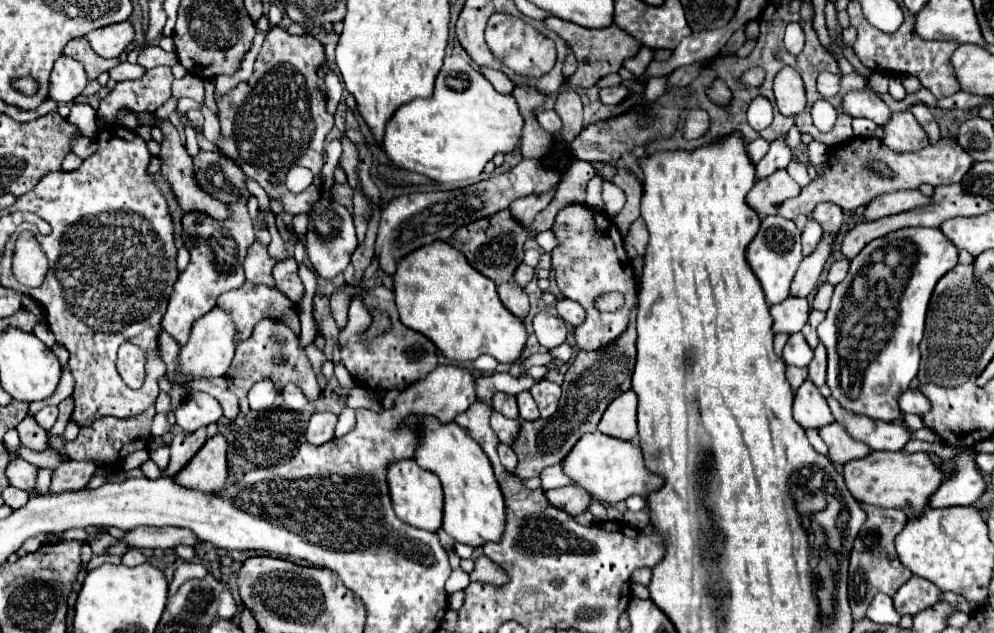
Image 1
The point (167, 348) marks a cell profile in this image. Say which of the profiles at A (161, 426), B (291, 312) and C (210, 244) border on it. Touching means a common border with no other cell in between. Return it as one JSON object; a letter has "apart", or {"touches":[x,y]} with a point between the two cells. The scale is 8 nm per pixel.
{"A":"apart","B":"apart","C":{"touches":[171,335]}}

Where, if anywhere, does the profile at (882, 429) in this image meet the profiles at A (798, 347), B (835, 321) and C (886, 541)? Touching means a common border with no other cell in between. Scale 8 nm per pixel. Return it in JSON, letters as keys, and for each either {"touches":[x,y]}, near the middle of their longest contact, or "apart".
{"A":"apart","B":{"touches":[862,413]},"C":"apart"}

